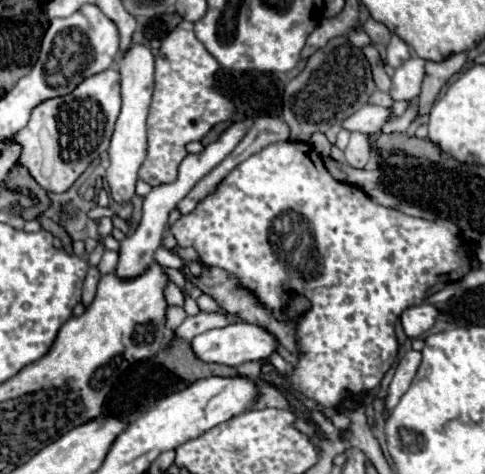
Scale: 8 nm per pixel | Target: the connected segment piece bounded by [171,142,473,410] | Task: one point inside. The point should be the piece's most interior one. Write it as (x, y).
(280, 223)

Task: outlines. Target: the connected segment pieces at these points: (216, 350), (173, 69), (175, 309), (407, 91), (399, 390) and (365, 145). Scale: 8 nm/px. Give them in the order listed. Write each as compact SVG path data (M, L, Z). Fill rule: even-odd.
M237 322L237 324L229 324L225 328L213 328L213 330L207 330L199 336L195 336L191 340L191 350L195 352L195 356L201 362L215 362L215 364L227 364L227 366L237 368L245 362L269 358L271 352L275 352L275 338L261 326Z
M181 22L163 42L159 48L159 54L155 58L155 86L153 86L153 100L147 116L147 134L149 134L149 148L147 148L147 158L139 170L139 178L147 182L149 186L159 186L159 184L169 184L177 180L177 168L181 160L187 156L185 146L189 142L199 142L203 140L209 130L219 124L227 122L237 114L237 106L221 92L217 86L217 72L221 70L219 62L207 52L207 48L197 40L193 32L191 22Z
M169 306L167 308L167 328L169 330L175 330L185 318L187 318L187 314L185 314L183 308L179 308L179 306Z
M411 56L395 70L391 98L393 100L415 100L421 90L421 82L425 76L425 60L419 56Z
M409 350L401 356L397 370L395 370L395 376L391 380L389 392L387 392L387 398L385 398L385 410L391 412L397 406L399 398L407 392L419 364L421 364L421 352L417 352L417 350Z
M351 132L351 140L345 148L345 160L351 168L365 168L365 164L371 158L371 146L369 136L361 132Z

